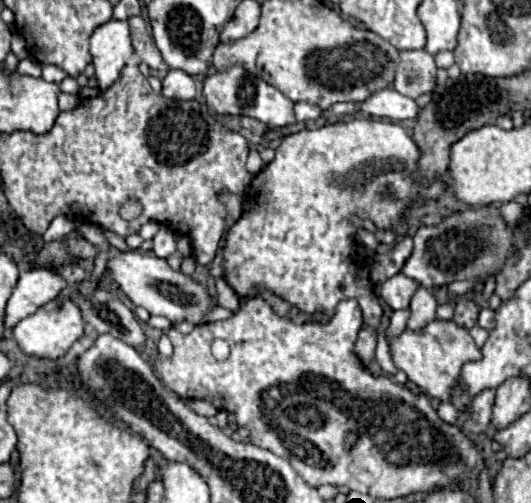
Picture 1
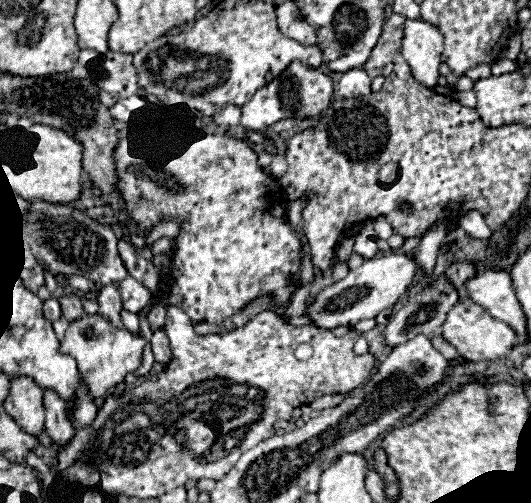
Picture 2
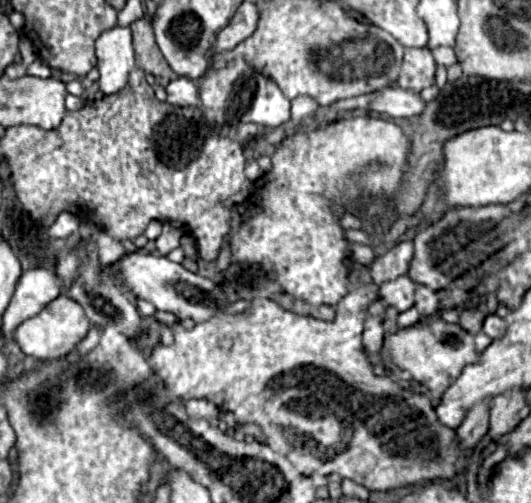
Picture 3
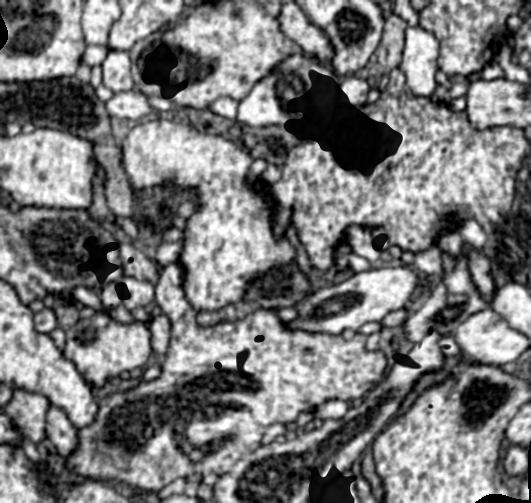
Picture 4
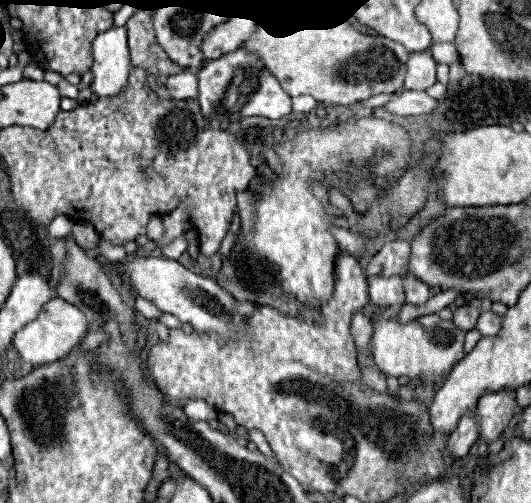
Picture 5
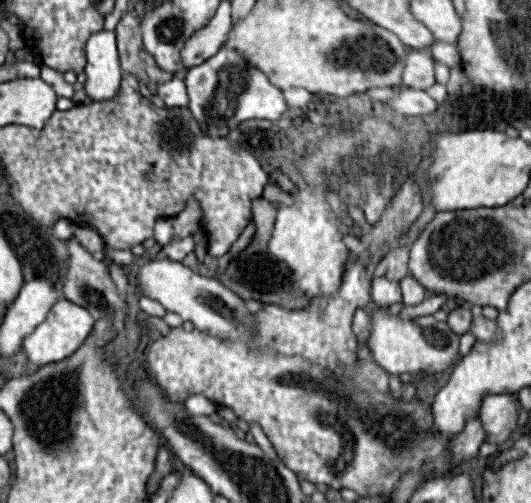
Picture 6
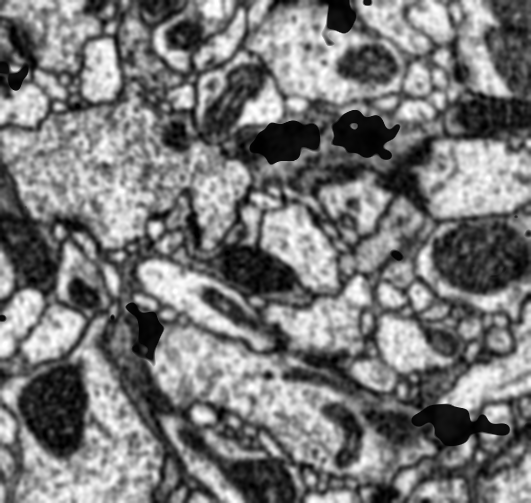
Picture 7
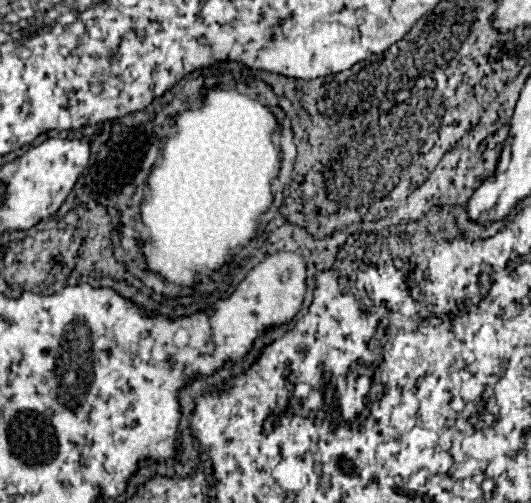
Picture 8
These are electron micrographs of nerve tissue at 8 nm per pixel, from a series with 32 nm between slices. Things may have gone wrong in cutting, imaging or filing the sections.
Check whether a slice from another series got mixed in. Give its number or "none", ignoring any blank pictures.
8

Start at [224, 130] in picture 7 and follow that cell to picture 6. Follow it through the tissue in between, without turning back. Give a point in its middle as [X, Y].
[226, 90]

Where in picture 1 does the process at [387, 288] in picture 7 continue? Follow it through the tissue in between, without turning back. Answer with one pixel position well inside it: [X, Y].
[396, 292]

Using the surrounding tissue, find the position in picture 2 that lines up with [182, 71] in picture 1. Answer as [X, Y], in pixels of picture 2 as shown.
[351, 69]

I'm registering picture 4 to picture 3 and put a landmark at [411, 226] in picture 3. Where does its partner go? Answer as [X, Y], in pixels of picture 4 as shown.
[118, 226]

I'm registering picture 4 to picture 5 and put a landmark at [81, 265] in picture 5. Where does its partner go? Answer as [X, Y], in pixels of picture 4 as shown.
[461, 277]

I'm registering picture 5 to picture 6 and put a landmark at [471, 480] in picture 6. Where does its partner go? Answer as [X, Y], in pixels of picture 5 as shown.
[460, 481]

